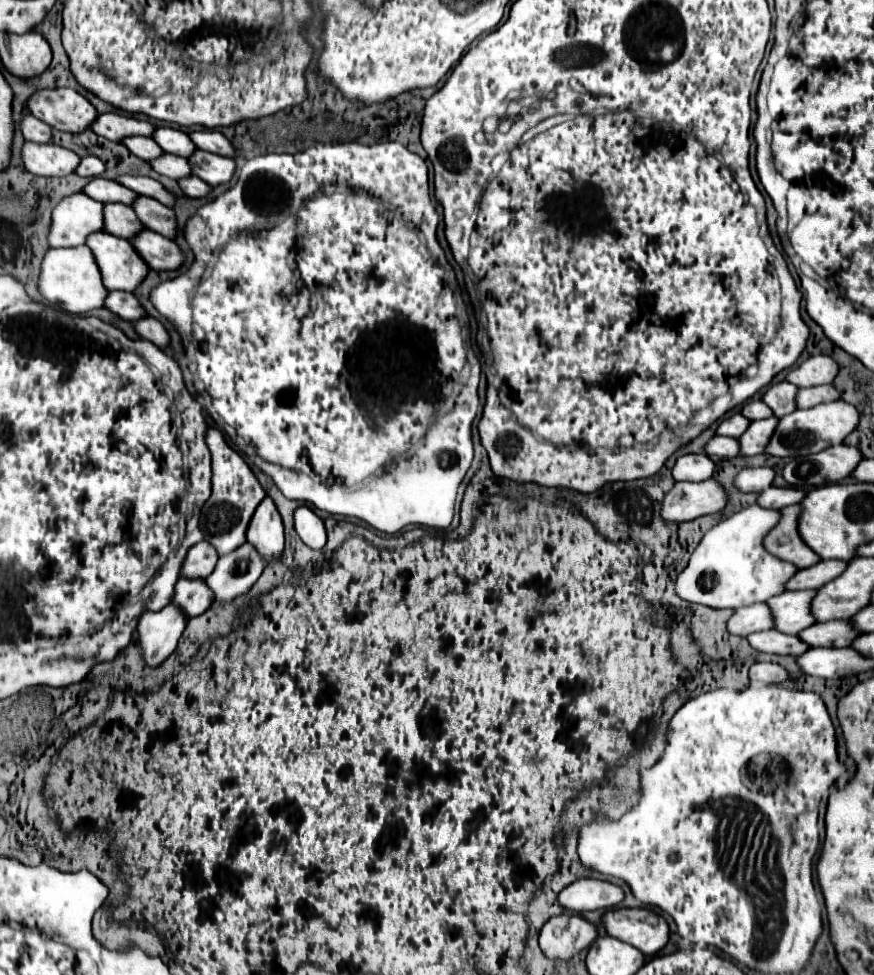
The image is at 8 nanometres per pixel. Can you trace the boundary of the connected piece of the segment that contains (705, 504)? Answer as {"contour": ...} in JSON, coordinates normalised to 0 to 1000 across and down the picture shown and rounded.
{"contour":[[[819,491],[801,495],[773,495],[757,516],[757,530],[771,536],[792,534],[796,530],[826,524],[831,516],[833,508]]]}

